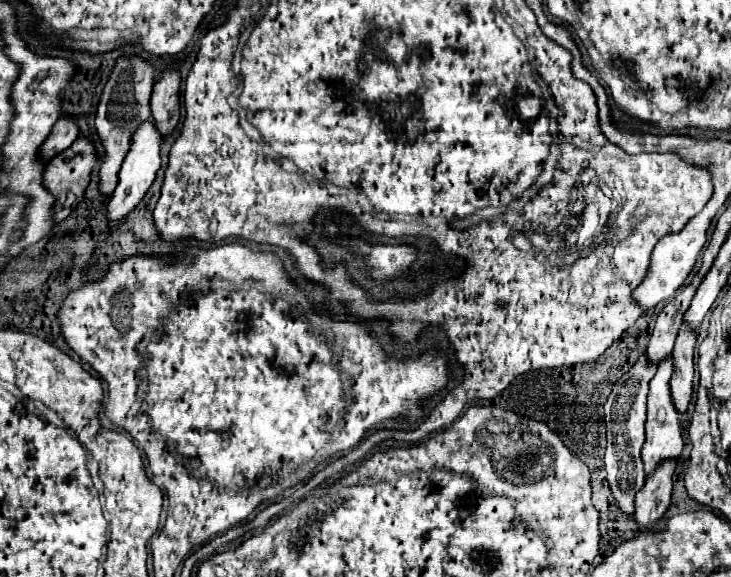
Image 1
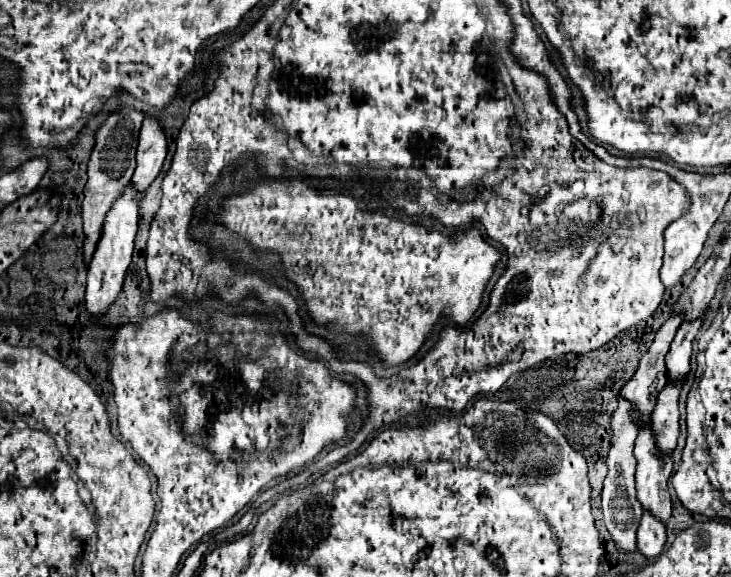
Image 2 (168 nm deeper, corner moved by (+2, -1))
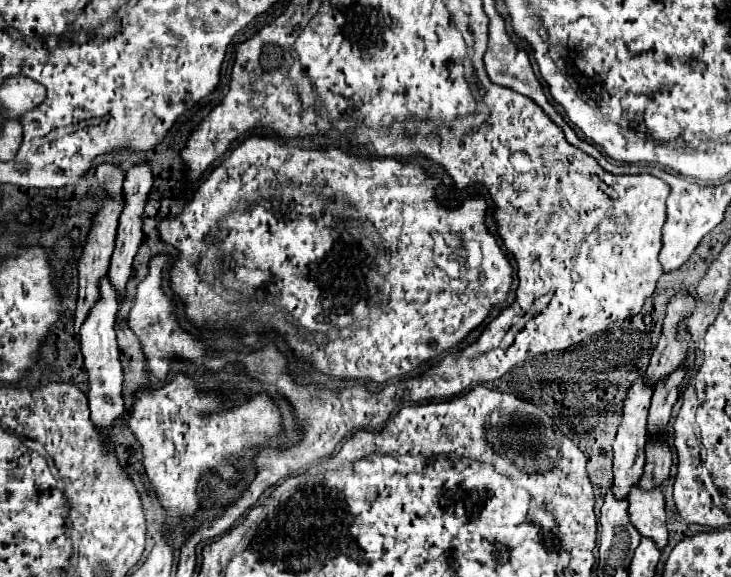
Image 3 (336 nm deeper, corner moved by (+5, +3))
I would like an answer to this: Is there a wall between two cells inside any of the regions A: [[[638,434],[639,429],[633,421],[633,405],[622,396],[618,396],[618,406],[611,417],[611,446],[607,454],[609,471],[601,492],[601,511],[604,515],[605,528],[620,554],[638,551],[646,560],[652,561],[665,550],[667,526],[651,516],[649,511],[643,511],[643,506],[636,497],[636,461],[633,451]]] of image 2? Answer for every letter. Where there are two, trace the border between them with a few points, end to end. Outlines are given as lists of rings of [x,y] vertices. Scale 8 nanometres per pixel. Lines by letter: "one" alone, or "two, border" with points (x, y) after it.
A: two, border (643, 511), (636, 532), (638, 550)

